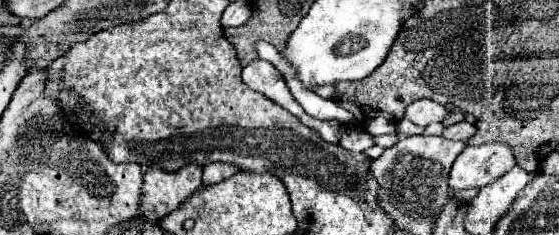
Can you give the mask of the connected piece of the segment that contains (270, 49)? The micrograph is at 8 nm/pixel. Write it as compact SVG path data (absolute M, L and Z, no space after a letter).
M257 42L255 44L255 48L257 48L257 54L259 54L259 58L263 58L263 60L267 60L267 62L271 62L273 66L277 66L281 72L289 72L291 70L291 66L289 64L285 64L283 60L281 60L281 56L277 54L277 48L275 46L271 46L271 44L267 44L267 42Z

